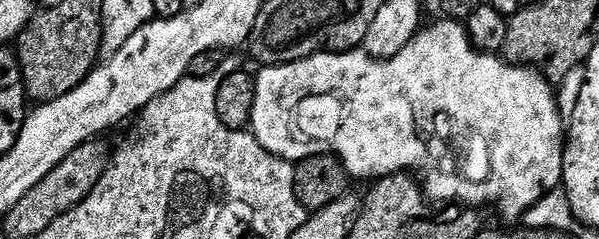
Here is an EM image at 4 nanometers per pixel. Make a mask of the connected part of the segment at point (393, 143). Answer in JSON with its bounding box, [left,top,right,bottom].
[249,19,565,223]

